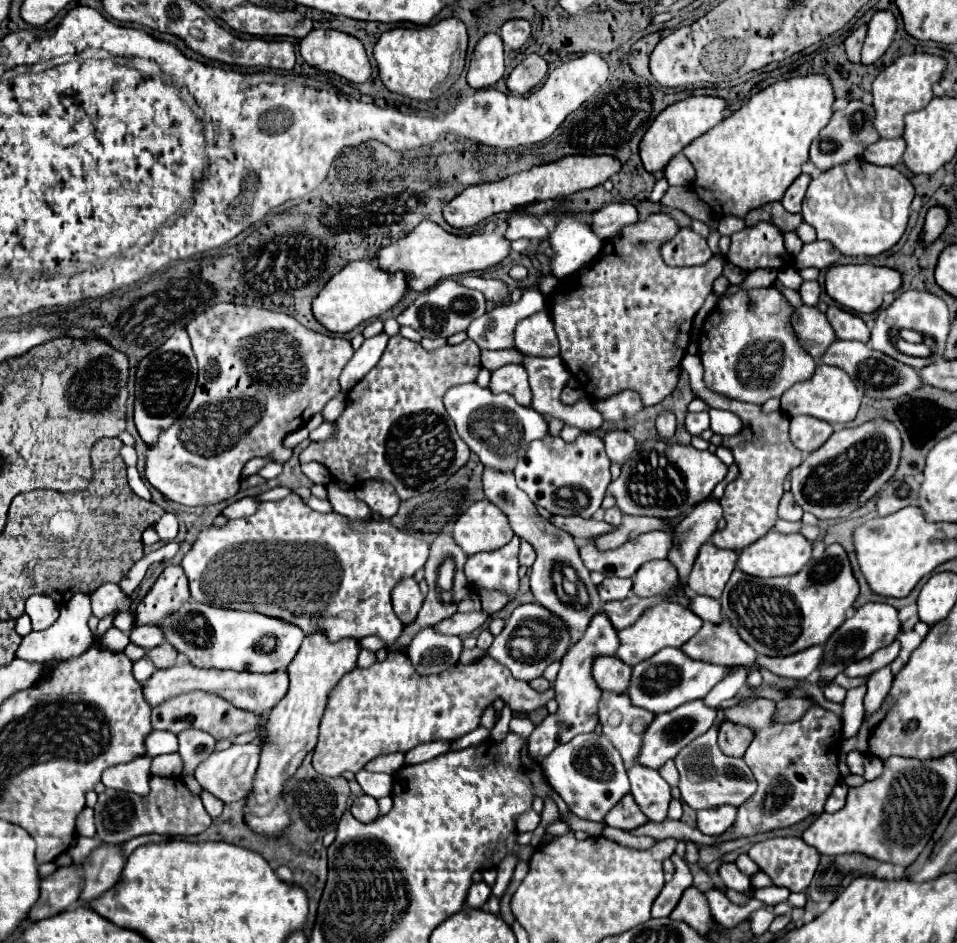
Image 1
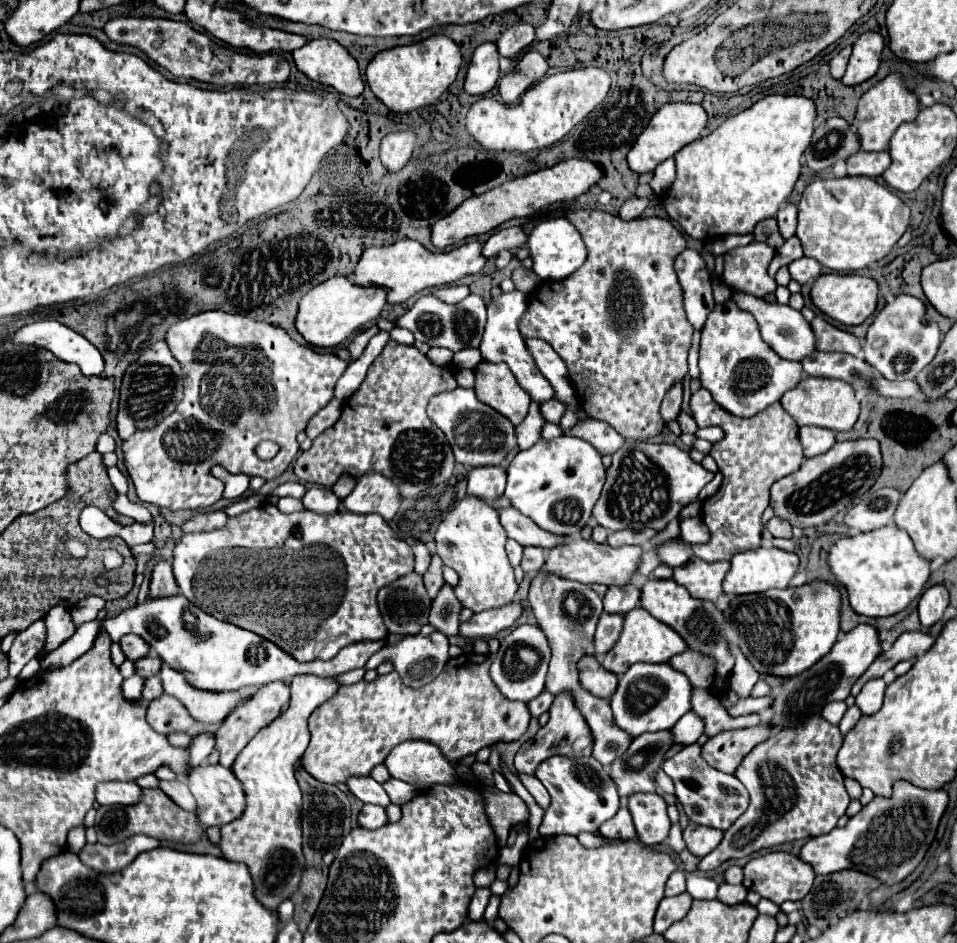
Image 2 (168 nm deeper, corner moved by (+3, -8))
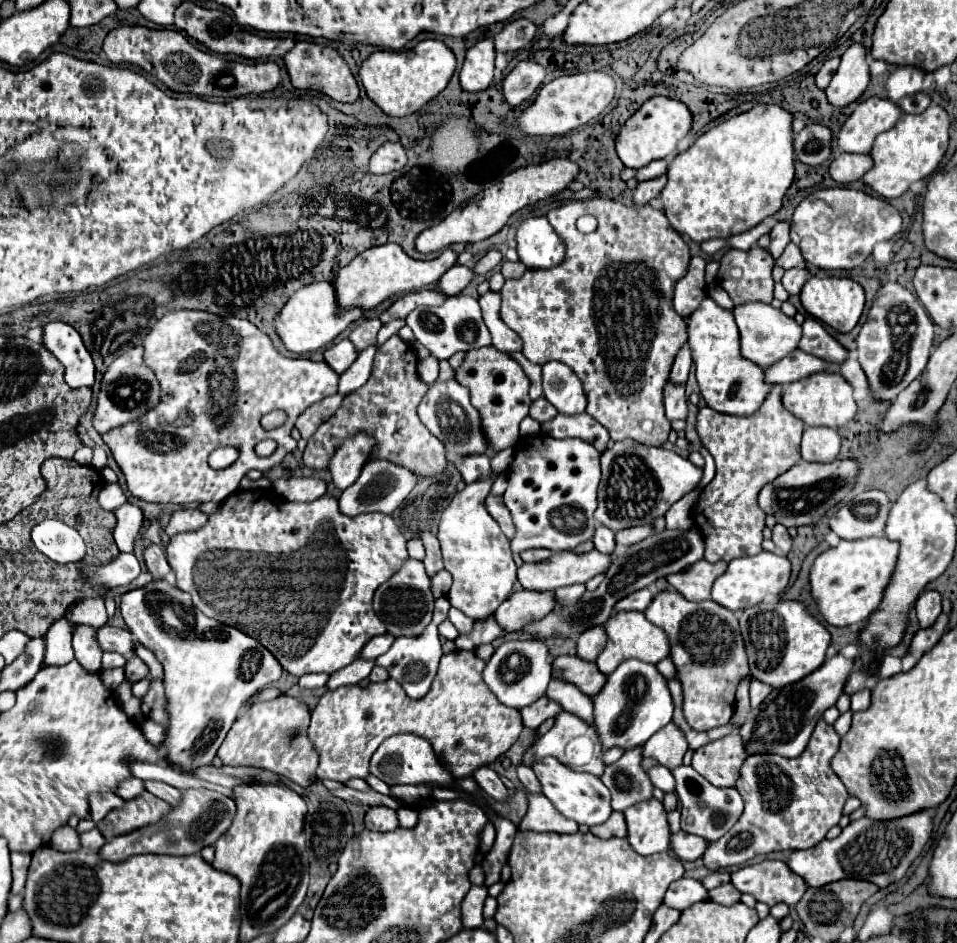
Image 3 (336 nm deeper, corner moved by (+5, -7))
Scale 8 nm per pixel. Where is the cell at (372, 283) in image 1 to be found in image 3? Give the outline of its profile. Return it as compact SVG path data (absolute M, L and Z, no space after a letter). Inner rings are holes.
M313 282L309 286L299 288L289 298L289 302L283 306L279 316L275 318L275 330L283 340L283 344L287 346L287 350L295 354L307 354L331 344L347 326L351 326L361 316L363 316L363 310L359 308L351 308L351 310L339 308L335 286L331 282Z

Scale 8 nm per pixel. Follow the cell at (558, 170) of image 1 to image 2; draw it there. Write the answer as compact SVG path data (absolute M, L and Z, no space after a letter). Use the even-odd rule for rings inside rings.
M569 159L569 161L561 161L553 167L529 173L529 175L509 179L503 185L499 185L487 193L469 197L465 203L461 203L461 207L457 207L445 219L435 223L433 231L431 231L431 243L437 249L447 249L467 237L489 233L489 231L497 229L501 223L515 219L515 217L529 217L537 209L541 209L549 203L571 201L571 199L587 193L587 189L591 185L599 183L601 177L603 177L603 173L595 163L583 161L583 159Z

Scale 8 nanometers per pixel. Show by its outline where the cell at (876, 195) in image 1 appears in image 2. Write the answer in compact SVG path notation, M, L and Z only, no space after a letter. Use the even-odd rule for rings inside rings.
M843 177L843 179L819 179L813 181L797 205L797 239L803 245L805 257L817 259L831 271L857 271L883 259L893 245L901 239L909 225L909 207L887 187L869 177Z

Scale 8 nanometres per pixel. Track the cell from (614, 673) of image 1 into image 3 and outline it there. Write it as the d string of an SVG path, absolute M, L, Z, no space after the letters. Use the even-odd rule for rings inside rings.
M557 656L553 660L553 676L573 682L587 696L595 696L603 688L603 682L607 682L607 676L597 670L595 662L583 662L579 656Z

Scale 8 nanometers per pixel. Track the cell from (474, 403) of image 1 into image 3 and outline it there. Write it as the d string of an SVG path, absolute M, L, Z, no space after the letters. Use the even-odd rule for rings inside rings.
M457 380L435 382L435 386L429 388L419 404L419 418L429 428L429 432L445 444L449 452L461 458L465 458L467 454L489 454L489 442L483 434L479 412L471 406L469 392L465 390L465 386L459 386Z

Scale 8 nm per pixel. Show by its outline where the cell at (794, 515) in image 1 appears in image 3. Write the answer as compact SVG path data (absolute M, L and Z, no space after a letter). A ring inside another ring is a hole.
M775 524L773 526L773 542L775 542L775 546L783 554L789 552L789 548L791 548L791 536L789 536L789 532L787 532L787 528L783 524Z

